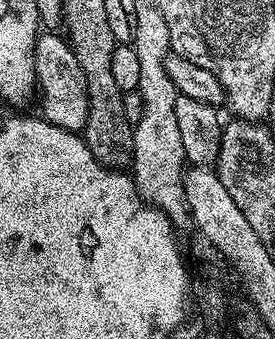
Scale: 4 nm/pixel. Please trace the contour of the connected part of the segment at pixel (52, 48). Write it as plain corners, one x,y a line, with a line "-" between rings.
48,30
36,37
36,87
43,119
54,126
62,126
68,132
83,133
84,123
88,117
88,95
86,94
86,74
82,74
82,66
78,66
78,58
74,58
72,47
63,35

